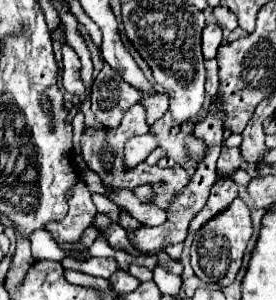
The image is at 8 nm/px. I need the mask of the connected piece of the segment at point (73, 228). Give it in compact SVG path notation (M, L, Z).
M78 182L78 188L70 192L68 204L70 204L70 210L66 218L46 226L46 230L54 236L56 242L78 242L82 232L92 224L96 216L92 194L84 182Z

